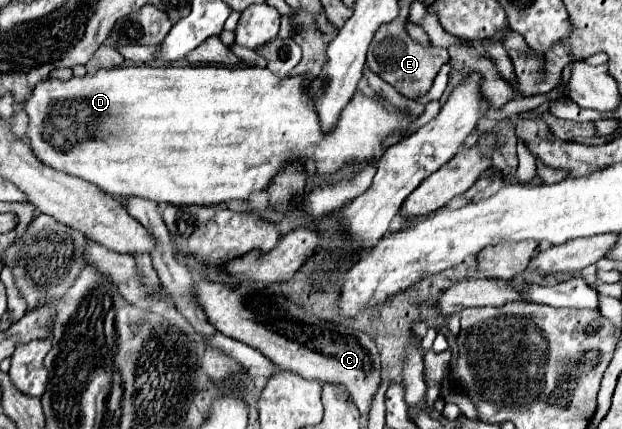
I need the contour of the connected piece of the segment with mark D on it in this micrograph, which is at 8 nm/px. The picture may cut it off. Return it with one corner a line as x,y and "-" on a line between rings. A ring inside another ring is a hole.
119,66
113,70
99,70
97,74
87,74
83,78
71,78
67,82
49,78
47,82
41,82
35,86
33,96
29,102
25,102
25,112
29,116
29,144
35,156
61,172
67,172
71,176
85,178
87,182
93,182
103,192
111,196
139,196
147,198
159,204
221,204
229,200
249,200
251,192
259,192
269,188
269,182
273,182
273,174
281,170
281,162
285,158
301,158
301,164
307,160
313,160
315,174
329,176
345,166
359,166
359,164
371,164
377,162
383,152
387,150
383,146
383,140
395,132
405,134
413,122
417,120
411,116
409,110
389,110
387,100
379,94
367,96
363,92
355,92
351,102
341,112
341,118
337,120
337,126
329,130
329,134
321,134
321,122
317,118
317,106
313,106
313,96
309,94
309,86
303,86
305,78
277,78
269,68
257,68
257,66

